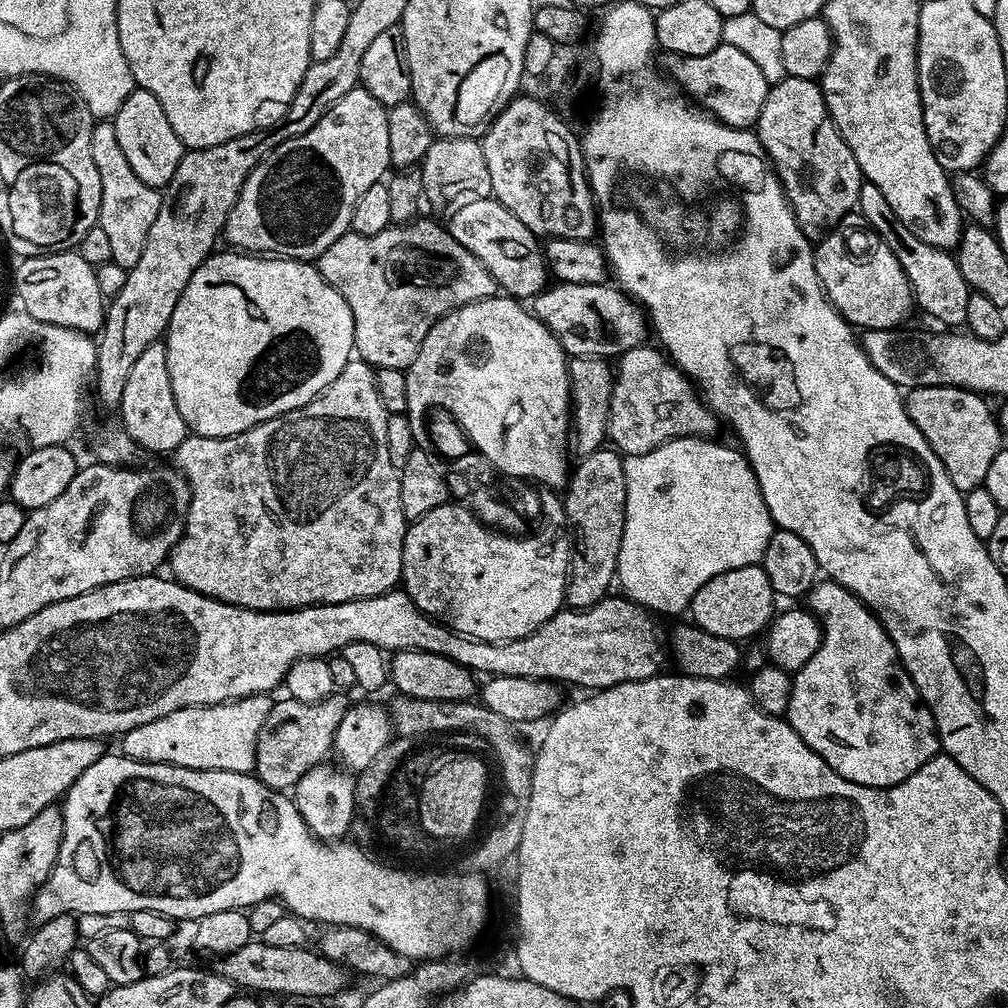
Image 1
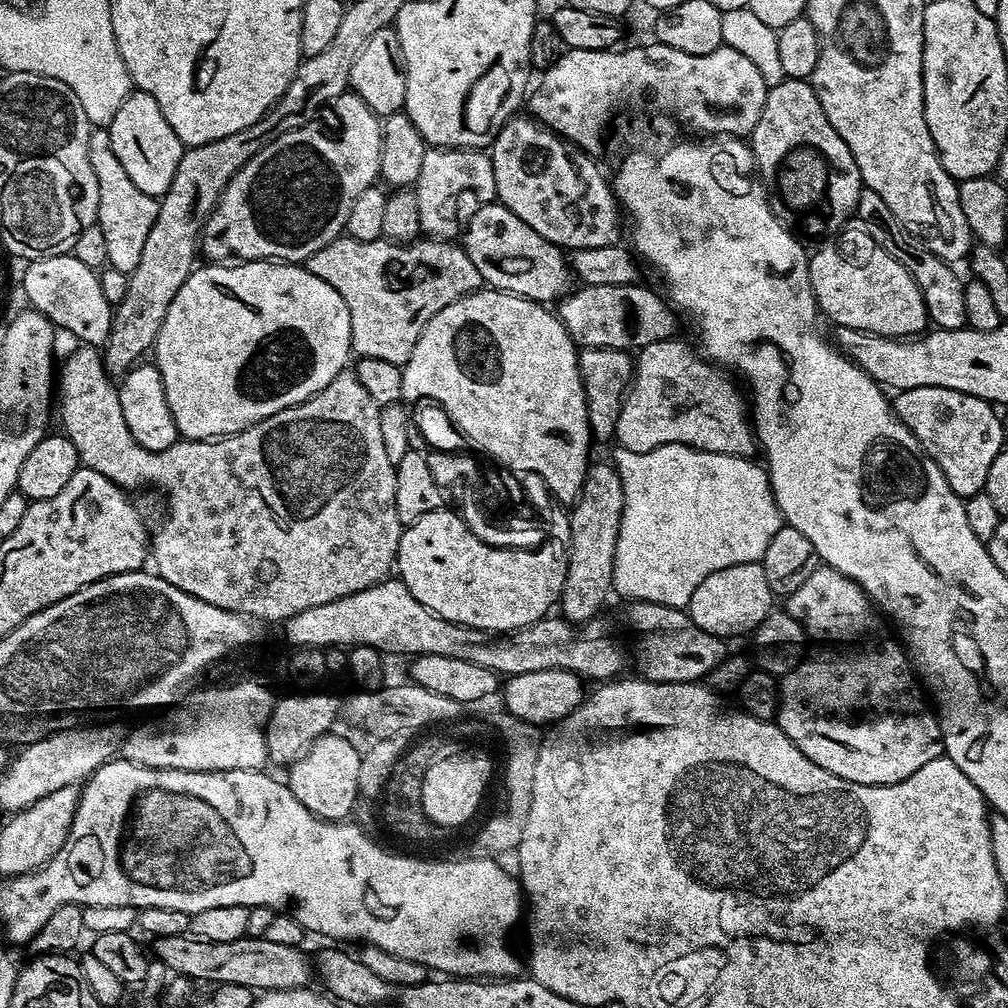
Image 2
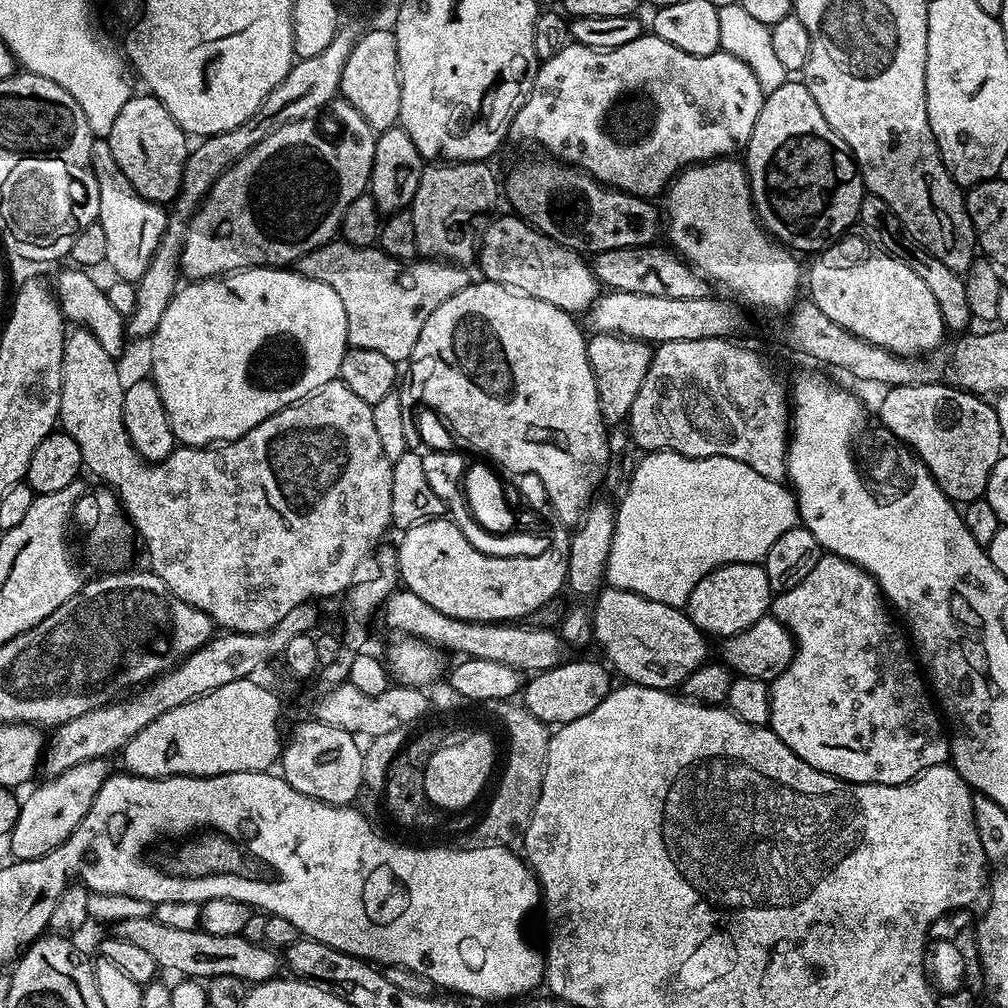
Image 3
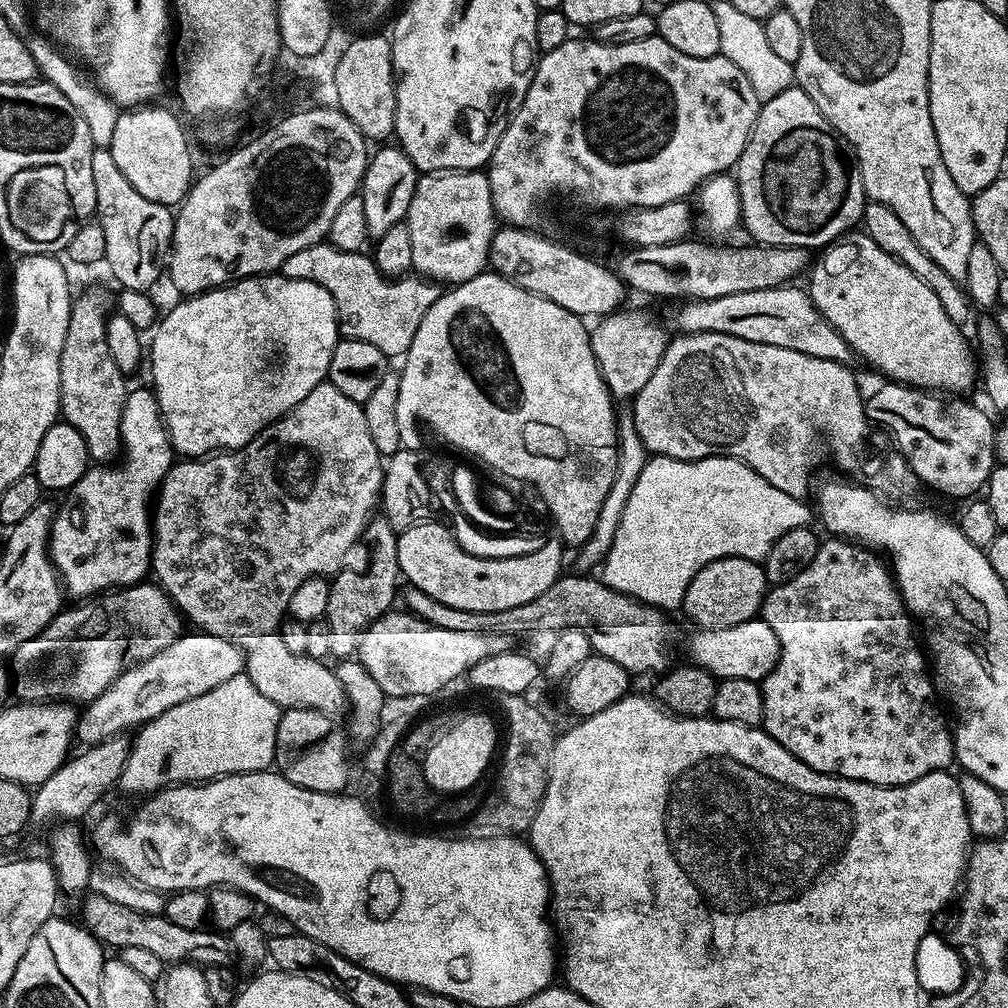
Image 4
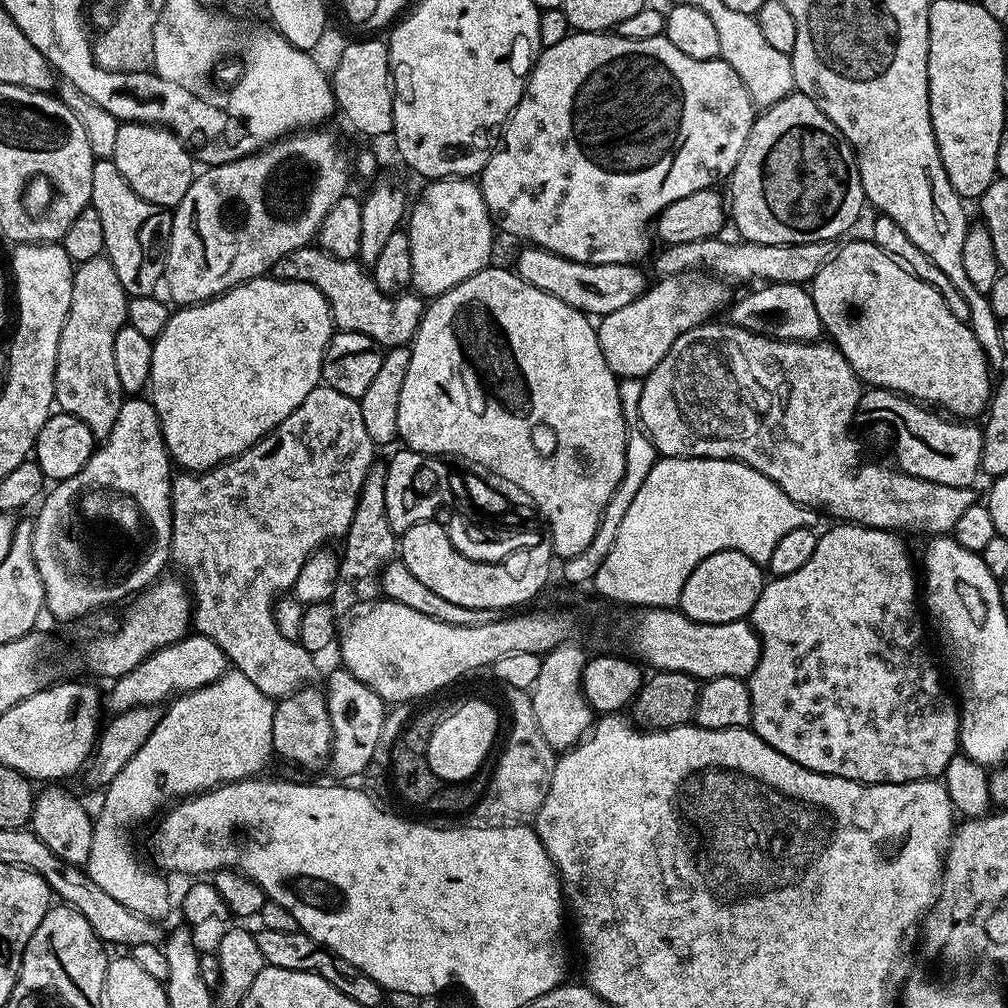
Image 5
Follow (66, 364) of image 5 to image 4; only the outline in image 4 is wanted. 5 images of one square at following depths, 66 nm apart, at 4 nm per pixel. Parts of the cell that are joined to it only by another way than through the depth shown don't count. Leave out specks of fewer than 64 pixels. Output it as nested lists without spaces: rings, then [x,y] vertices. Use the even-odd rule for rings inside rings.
[[[88,292],[85,296],[77,295],[72,305],[70,314],[70,326],[66,330],[66,342],[62,346],[62,358],[60,359],[60,416],[63,423],[74,426],[78,434],[82,434],[86,442],[86,450],[89,457],[96,462],[108,462],[112,455],[121,451],[120,419],[122,418],[122,406],[128,397],[129,389],[124,388],[125,373],[114,362],[110,354],[110,346],[106,346],[106,317],[110,308],[104,305],[104,296],[100,292]]]

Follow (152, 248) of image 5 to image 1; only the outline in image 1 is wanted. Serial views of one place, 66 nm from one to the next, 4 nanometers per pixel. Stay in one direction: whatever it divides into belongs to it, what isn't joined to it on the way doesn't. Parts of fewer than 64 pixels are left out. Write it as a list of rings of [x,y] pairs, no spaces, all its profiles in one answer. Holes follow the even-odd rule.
[[[104,118],[92,124],[90,158],[98,170],[102,186],[98,227],[110,241],[111,263],[130,269],[138,258],[142,258],[146,234],[150,234],[150,226],[154,226],[154,218],[158,218],[161,193],[146,186],[146,182],[142,182],[142,178],[130,170],[130,162],[126,162],[126,154],[122,154],[118,146],[116,125],[111,119]]]

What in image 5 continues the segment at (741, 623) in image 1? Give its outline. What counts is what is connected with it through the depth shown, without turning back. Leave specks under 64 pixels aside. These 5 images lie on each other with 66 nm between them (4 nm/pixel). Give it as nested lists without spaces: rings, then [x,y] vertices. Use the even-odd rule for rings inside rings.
[[[722,550],[702,558],[694,566],[694,574],[686,578],[686,586],[680,591],[679,611],[694,622],[721,624],[751,617],[754,602],[762,594],[766,583],[766,572],[761,565],[755,564],[746,554],[738,550]]]

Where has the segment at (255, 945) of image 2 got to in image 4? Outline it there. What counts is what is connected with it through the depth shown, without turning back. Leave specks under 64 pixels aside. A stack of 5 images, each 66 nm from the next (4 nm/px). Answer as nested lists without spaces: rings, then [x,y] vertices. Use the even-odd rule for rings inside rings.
[[[92,894],[89,897],[84,904],[82,924],[105,949],[119,950],[126,946],[134,946],[137,950],[146,950],[150,954],[155,954],[157,958],[162,958],[168,966],[185,963],[209,968],[233,963],[232,942],[223,931],[204,932],[203,927],[178,926],[175,922],[170,922],[167,916],[158,912],[130,910],[130,906],[110,902],[110,898],[99,894]]]

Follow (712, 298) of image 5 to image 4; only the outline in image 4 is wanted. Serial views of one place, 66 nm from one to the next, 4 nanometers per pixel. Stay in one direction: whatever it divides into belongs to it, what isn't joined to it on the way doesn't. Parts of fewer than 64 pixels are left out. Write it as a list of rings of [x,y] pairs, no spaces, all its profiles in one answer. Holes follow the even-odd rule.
[[[617,310],[609,315],[599,317],[595,323],[597,325],[594,324],[589,331],[594,358],[598,362],[598,370],[608,387],[608,393],[617,401],[624,400],[620,402],[631,401],[640,393],[642,386],[646,386],[646,382],[650,382],[650,374],[656,369],[662,354],[668,349],[670,339],[669,333],[664,333],[663,326],[648,320],[646,313],[624,311]]]

